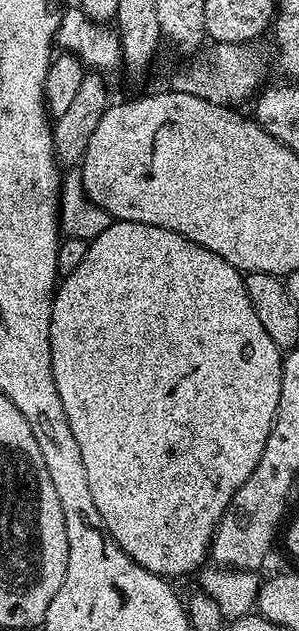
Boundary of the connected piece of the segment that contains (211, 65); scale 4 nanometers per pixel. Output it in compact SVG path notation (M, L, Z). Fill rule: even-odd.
M217 42L211 45L206 62L194 64L176 73L171 89L188 92L189 95L200 96L212 103L231 108L255 97L263 85L262 80L268 72L268 56L260 44L239 42Z

